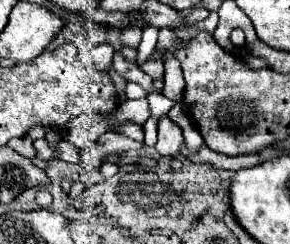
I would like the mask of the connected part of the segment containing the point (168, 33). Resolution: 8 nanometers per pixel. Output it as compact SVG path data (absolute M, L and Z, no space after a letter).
M162 28L160 34L158 34L156 50L158 50L158 52L162 54L162 58L164 58L164 54L166 54L170 48L178 48L178 40L176 40L172 28Z

